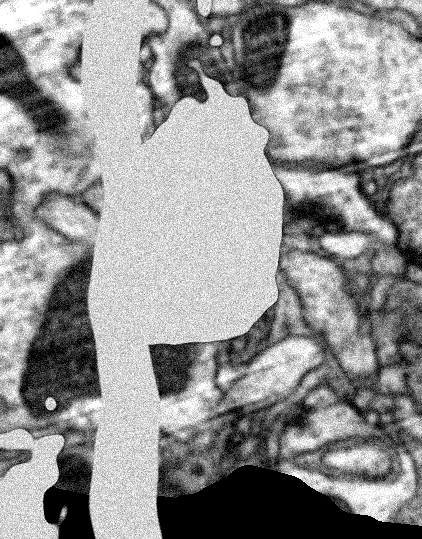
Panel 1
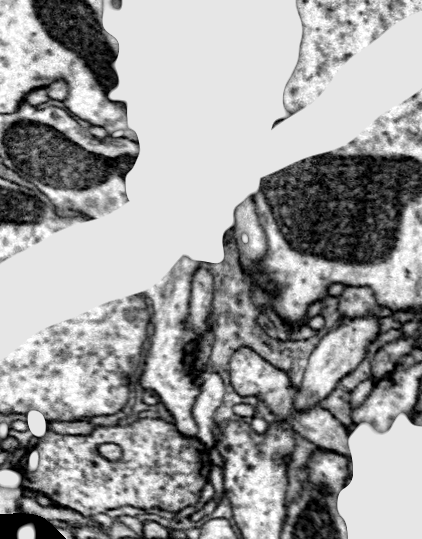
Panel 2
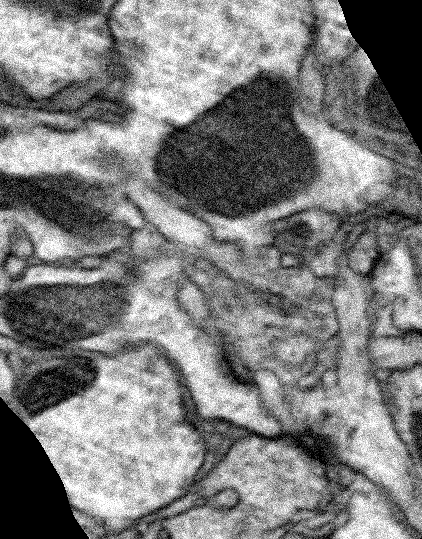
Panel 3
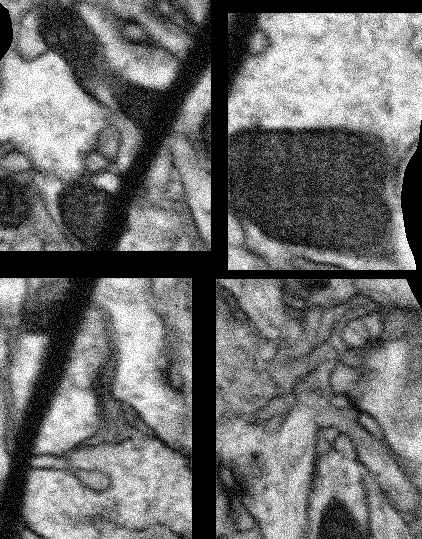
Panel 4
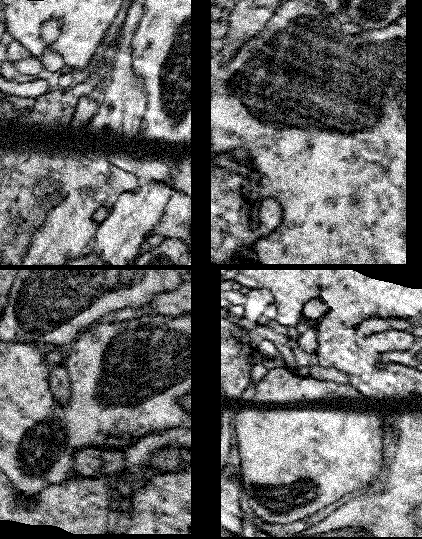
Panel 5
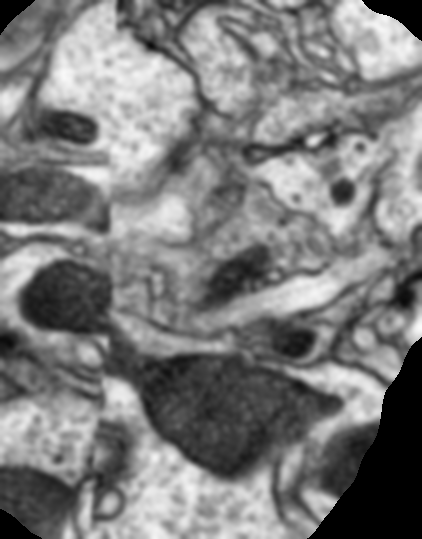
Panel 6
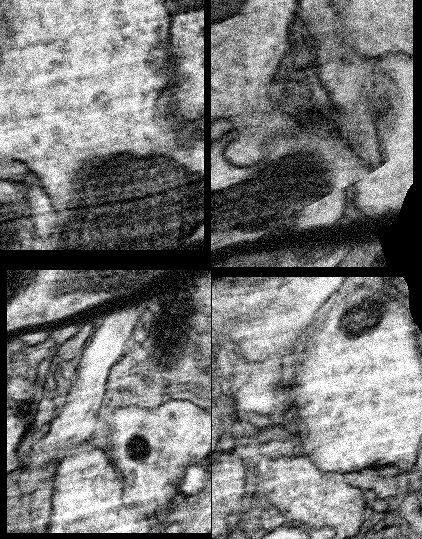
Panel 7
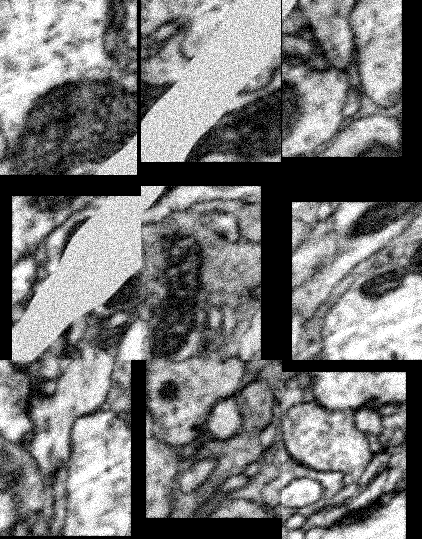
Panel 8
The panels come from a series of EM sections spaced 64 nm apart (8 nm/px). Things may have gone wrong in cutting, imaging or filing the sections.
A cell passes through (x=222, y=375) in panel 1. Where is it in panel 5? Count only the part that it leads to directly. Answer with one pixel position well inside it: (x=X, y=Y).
(x=387, y=0)

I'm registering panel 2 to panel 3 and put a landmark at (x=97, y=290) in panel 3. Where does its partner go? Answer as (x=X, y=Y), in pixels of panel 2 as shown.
(x=91, y=158)

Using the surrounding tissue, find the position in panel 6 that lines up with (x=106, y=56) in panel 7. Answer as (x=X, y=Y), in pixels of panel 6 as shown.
(x=149, y=537)

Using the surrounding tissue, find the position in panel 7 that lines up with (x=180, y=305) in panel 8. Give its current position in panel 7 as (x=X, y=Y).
(x=175, y=325)

